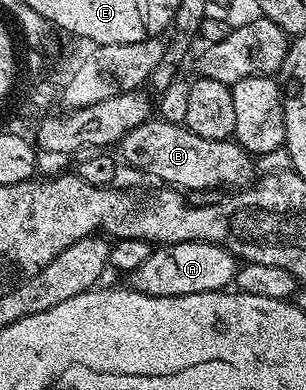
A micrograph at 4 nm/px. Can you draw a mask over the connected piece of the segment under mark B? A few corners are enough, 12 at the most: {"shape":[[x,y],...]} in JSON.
{"shape":[[151,117],[121,162],[186,193],[245,189],[255,160]]}

